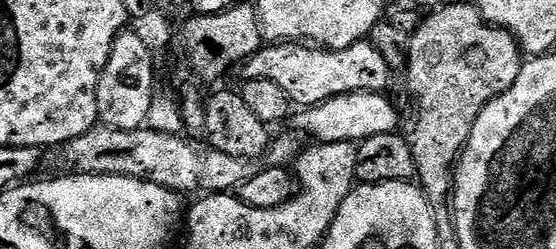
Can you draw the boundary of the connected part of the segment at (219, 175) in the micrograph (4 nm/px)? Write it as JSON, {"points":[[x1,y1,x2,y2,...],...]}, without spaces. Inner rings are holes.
{"points":[[97,124,95,129,86,131,86,135,78,135,78,139,63,146,64,161,72,173,133,177,175,189,181,195,192,193,195,189,204,189,200,191,208,193,236,191,246,183,246,179,261,171,259,160,234,159,234,155,226,155,207,144,195,145,184,137,175,137,172,133,152,128,118,131]]}

